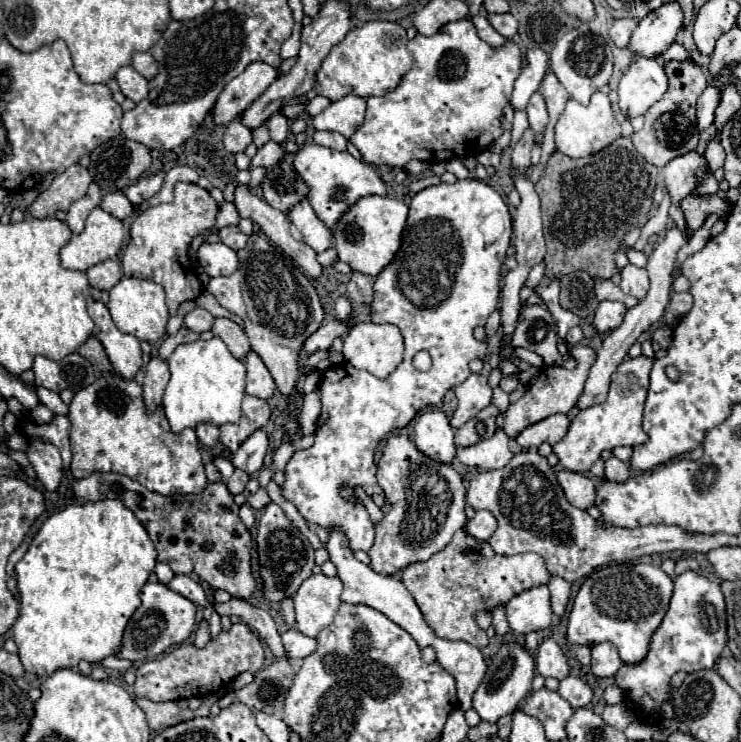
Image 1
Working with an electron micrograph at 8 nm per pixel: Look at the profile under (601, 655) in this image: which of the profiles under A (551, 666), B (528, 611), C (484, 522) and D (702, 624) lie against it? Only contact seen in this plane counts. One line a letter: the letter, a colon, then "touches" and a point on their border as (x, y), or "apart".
A: apart
B: apart
C: apart
D: touches (617, 670)

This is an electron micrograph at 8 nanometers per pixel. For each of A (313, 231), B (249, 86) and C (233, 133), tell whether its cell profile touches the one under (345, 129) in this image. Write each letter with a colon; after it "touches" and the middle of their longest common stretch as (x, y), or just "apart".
A: apart
B: apart
C: apart

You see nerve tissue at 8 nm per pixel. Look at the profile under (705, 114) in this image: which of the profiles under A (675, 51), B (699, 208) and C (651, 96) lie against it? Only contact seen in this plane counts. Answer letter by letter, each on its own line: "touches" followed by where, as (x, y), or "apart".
A: apart
B: apart
C: apart

